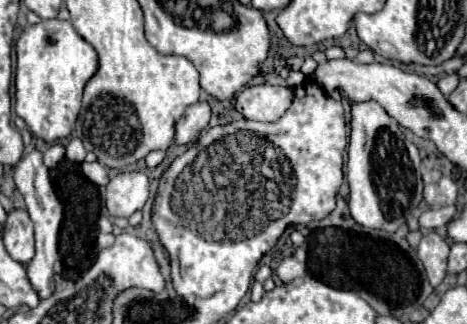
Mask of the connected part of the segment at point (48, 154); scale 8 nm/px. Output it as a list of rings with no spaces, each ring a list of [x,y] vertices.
[[[61,145],[49,147],[49,149],[45,151],[45,165],[47,165],[47,167],[57,165],[57,163],[63,159],[63,155],[65,155],[65,147],[61,147]]]

